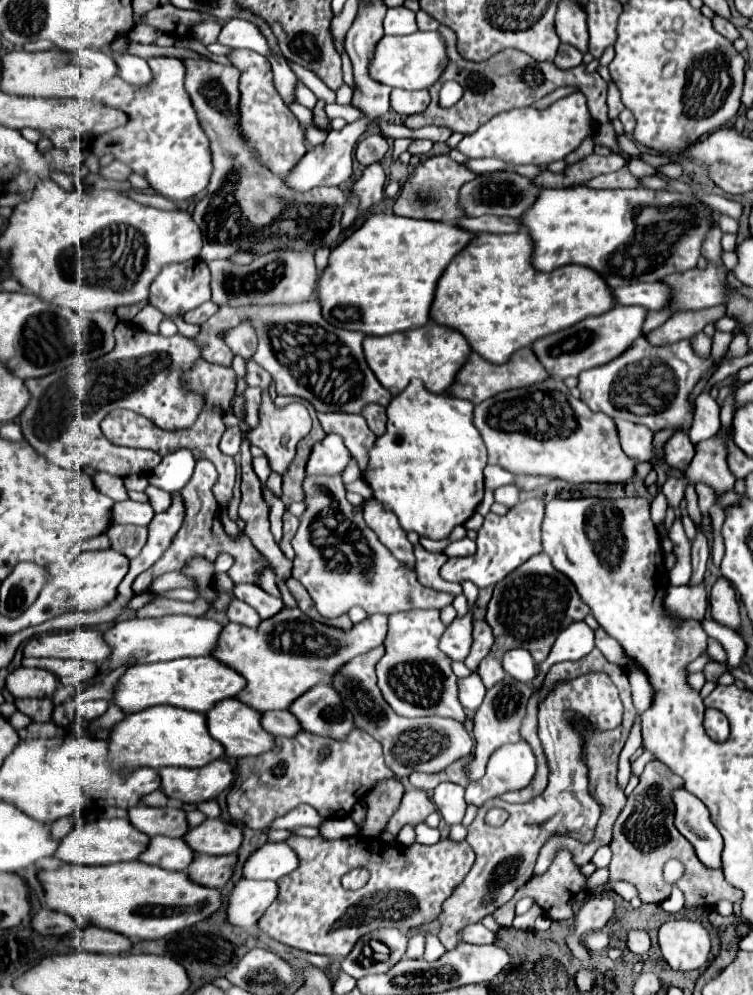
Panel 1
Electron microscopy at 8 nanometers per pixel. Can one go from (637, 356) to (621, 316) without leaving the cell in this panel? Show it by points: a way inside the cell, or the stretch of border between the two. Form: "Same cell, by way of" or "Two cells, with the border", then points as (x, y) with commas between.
Two cells, with the border (578, 378), (579, 374), (585, 370), (596, 369), (622, 357), (643, 336)

